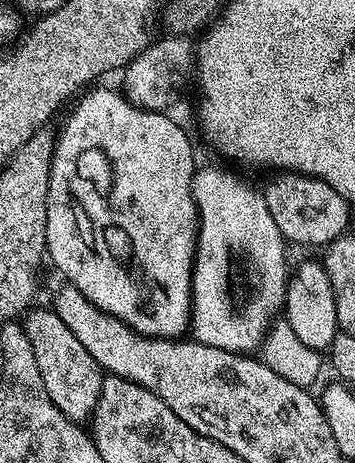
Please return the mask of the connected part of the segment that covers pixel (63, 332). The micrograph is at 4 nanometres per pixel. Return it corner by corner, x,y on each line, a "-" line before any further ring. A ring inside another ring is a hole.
54,309
35,310
26,312
21,326
33,349
33,357
39,370
39,383
66,419
76,425
82,424
82,419
83,422
90,420
99,396
103,393
104,372
88,350
77,341
77,337
73,337
65,322
57,317

